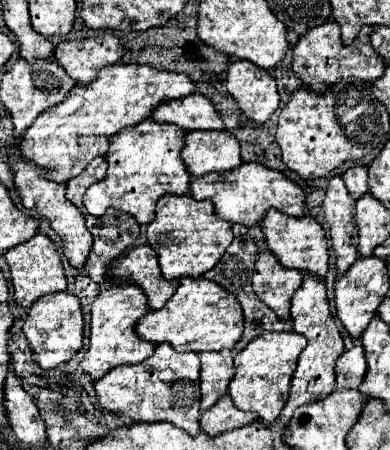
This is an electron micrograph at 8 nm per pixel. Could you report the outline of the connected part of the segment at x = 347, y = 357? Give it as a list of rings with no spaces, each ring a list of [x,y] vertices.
[[[354,345],[352,349],[344,351],[342,357],[336,361],[336,387],[338,389],[358,389],[366,373],[366,359],[364,347]]]

